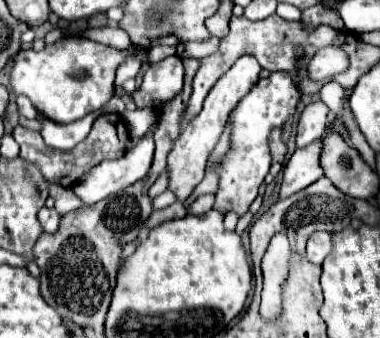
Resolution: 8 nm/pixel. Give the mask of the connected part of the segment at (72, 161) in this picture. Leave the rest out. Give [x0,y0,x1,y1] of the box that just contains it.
[17,113,127,187]

